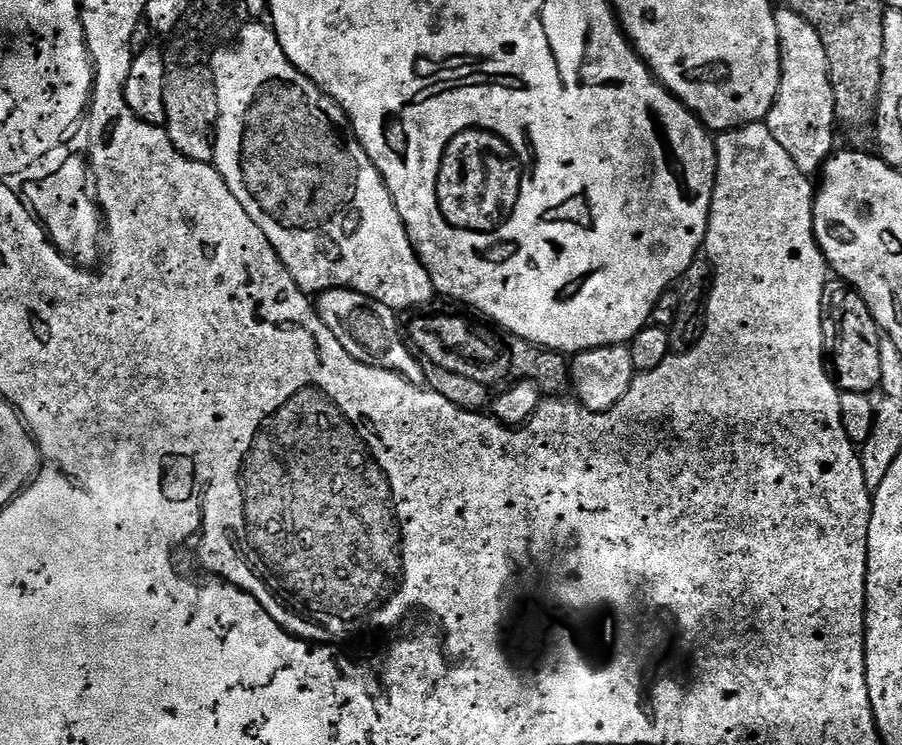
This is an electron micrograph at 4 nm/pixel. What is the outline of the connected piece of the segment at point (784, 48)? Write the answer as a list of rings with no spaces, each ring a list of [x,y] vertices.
[[[781,7],[775,9],[775,14],[780,39],[780,85],[766,123],[770,134],[774,134],[774,139],[782,145],[782,150],[790,154],[794,166],[812,178],[832,155],[832,135],[838,132],[826,46],[822,46],[816,27],[802,18],[802,14]]]

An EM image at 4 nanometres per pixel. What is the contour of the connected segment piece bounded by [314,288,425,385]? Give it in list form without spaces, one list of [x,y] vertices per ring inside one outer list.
[[[331,288],[319,293],[314,300],[316,313],[326,322],[330,334],[342,342],[346,354],[366,366],[397,372],[412,384],[425,383],[424,371],[410,347],[402,328],[395,324],[397,309],[386,306],[366,294],[358,294],[349,288]]]

